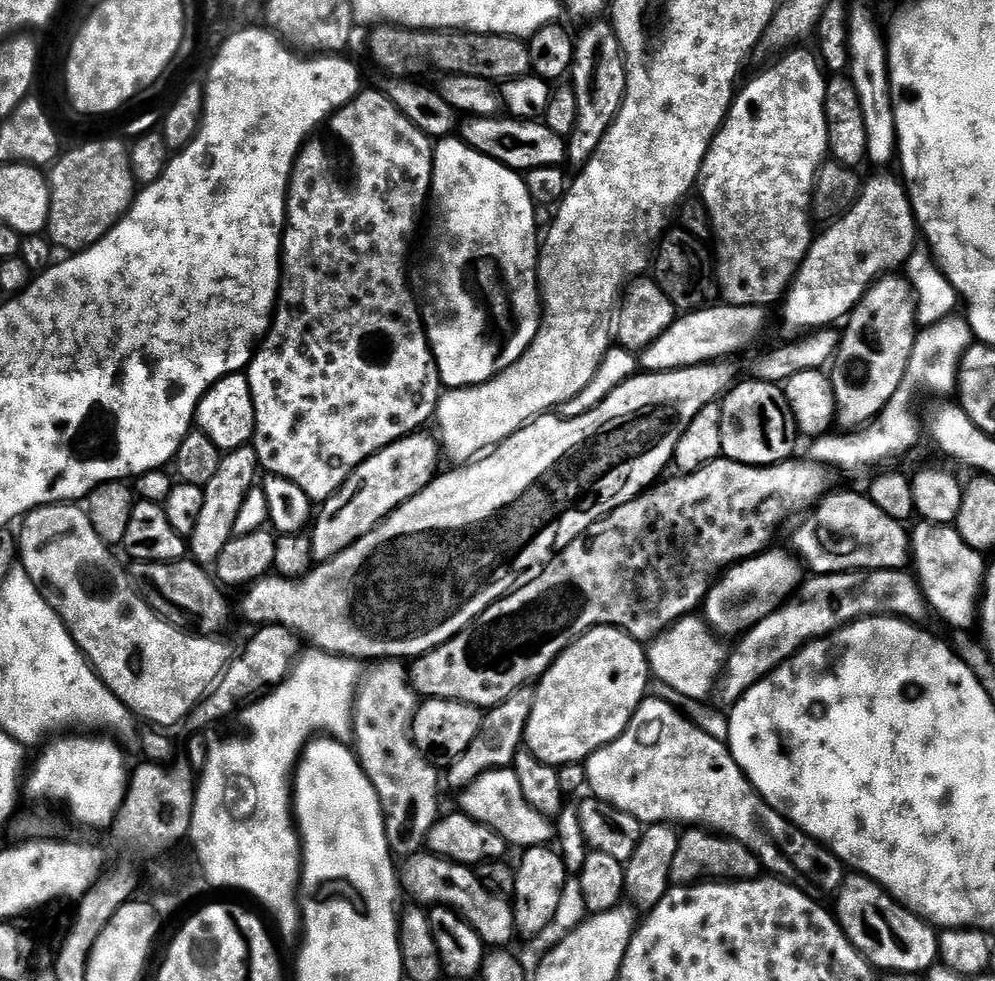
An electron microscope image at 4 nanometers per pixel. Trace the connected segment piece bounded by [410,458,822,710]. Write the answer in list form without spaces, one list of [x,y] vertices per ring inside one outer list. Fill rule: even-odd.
[[[721,458],[697,472],[676,474],[673,480],[661,479],[648,491],[591,524],[583,536],[575,536],[535,576],[482,610],[454,638],[415,657],[410,664],[413,688],[424,698],[457,700],[487,710],[506,702],[519,688],[539,681],[569,643],[590,628],[621,628],[635,640],[651,641],[669,624],[695,613],[721,573],[765,551],[787,512],[807,509],[819,501],[821,469],[811,462],[797,462],[793,458],[768,468],[755,468]]]

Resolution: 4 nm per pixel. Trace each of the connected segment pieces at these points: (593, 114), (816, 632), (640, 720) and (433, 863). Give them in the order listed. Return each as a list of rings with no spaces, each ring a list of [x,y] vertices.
[[[608,22],[593,24],[596,25],[586,29],[576,40],[576,53],[572,59],[570,73],[570,87],[576,92],[580,116],[576,120],[576,128],[566,140],[567,159],[573,160],[576,166],[587,164],[588,159],[594,155],[597,146],[602,142],[604,135],[608,133],[612,121],[620,113],[628,81],[616,31]]]
[[[904,570],[835,572],[829,576],[813,575],[811,579],[805,579],[795,595],[780,609],[759,620],[739,637],[740,645],[733,650],[728,669],[724,672],[724,681],[720,684],[721,705],[738,703],[748,689],[753,688],[779,664],[795,656],[805,642],[825,636],[851,621],[888,613],[916,622],[926,612],[924,594],[920,591],[915,575]]]
[[[646,698],[641,702],[624,733],[614,742],[593,752],[586,761],[586,767],[588,784],[592,787],[591,795],[610,806],[626,810],[628,814],[634,814],[641,825],[681,820],[684,826],[707,826],[723,836],[742,842],[742,846],[749,848],[773,877],[801,888],[811,900],[831,901],[844,885],[846,866],[842,861],[812,836],[800,828],[793,828],[787,816],[778,814],[762,799],[738,762],[734,762],[725,741],[710,738],[706,730],[666,702],[655,698]]]
[[[421,850],[415,856],[407,857],[399,869],[398,875],[405,893],[413,896],[413,901],[424,906],[445,906],[454,908],[481,938],[485,945],[503,948],[511,945],[512,936],[517,935],[516,919],[512,905],[505,897],[490,894],[482,882],[478,882],[475,871],[467,864],[455,864],[441,856],[434,856],[427,850]]]

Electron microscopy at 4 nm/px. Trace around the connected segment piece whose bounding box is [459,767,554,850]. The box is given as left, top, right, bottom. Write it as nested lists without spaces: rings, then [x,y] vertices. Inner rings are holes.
[[[511,767],[494,768],[491,772],[482,773],[459,796],[459,807],[468,816],[502,834],[504,841],[513,849],[538,848],[553,843],[553,821],[526,802],[526,794],[522,794],[522,786],[518,786],[518,774]]]

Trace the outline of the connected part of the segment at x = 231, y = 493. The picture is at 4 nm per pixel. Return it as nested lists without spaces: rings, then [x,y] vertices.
[[[249,446],[227,453],[218,466],[218,474],[210,478],[208,484],[203,485],[204,501],[202,514],[198,514],[198,526],[194,526],[190,537],[190,556],[201,566],[215,565],[218,554],[222,554],[222,546],[232,539],[235,520],[238,518],[247,493],[258,480],[258,465],[256,463],[256,449]]]

